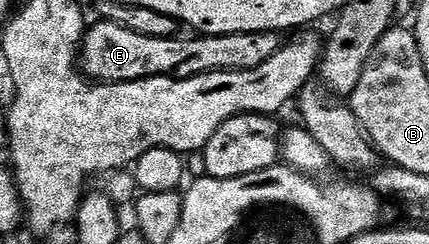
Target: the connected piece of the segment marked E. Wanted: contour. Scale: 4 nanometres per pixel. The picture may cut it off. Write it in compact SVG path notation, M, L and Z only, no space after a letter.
M99 20L96 23L96 26L86 27L77 66L88 79L99 84L140 82L160 76L201 76L218 70L252 70L265 64L265 60L279 51L281 45L280 35L274 30L191 36L195 38L158 38L129 32L129 28L116 22Z

